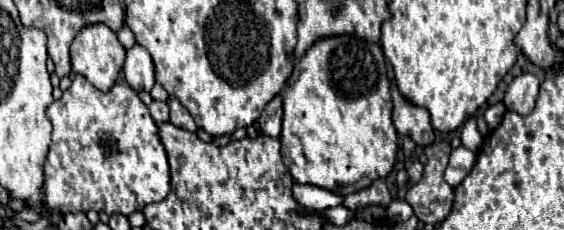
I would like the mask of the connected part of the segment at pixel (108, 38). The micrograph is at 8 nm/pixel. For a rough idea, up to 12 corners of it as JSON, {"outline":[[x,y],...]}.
{"outline":[[103,24],[85,26],[71,44],[71,66],[107,92],[125,48]]}

